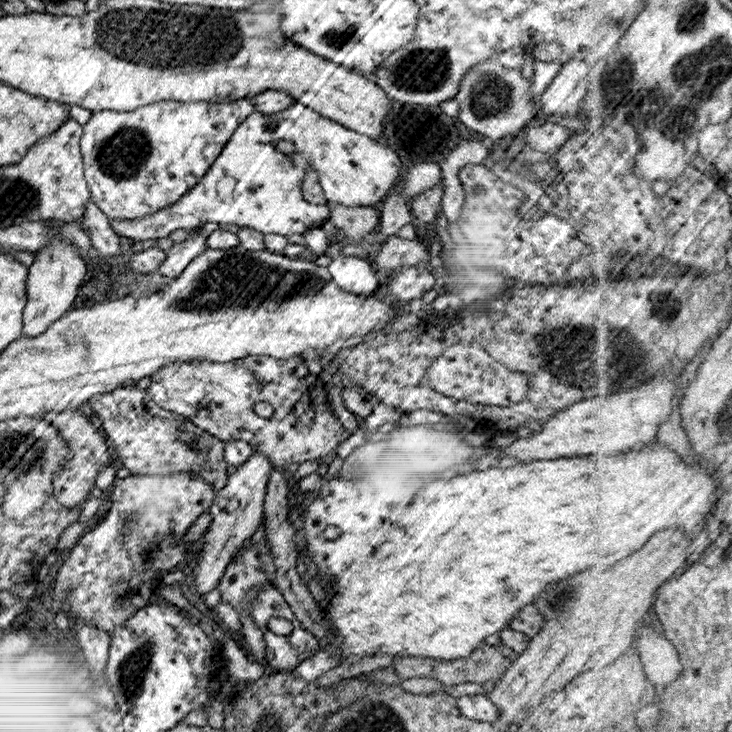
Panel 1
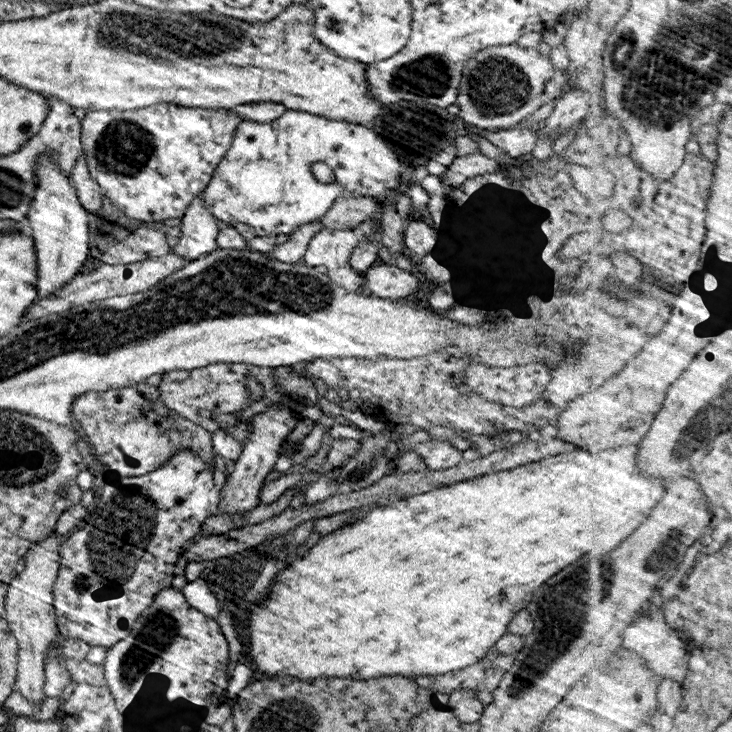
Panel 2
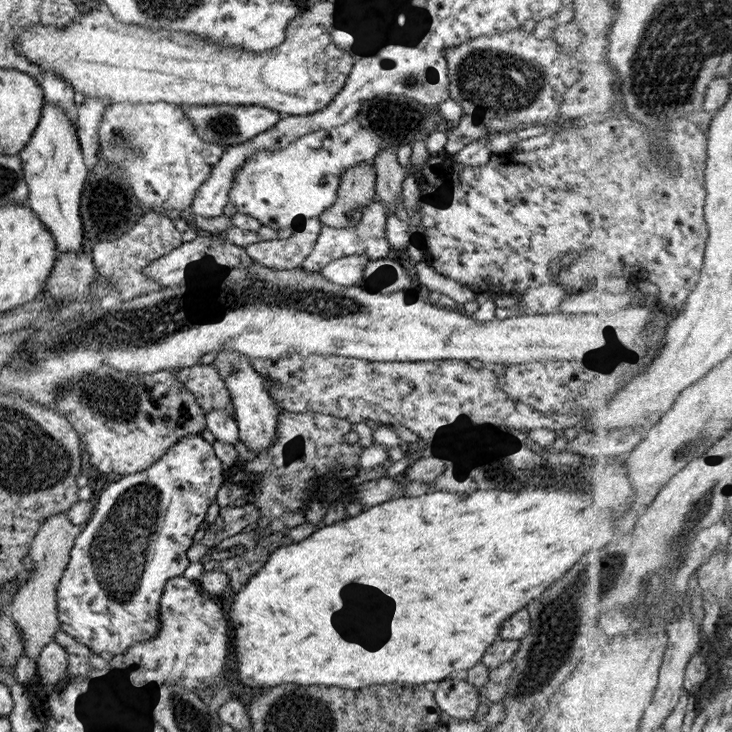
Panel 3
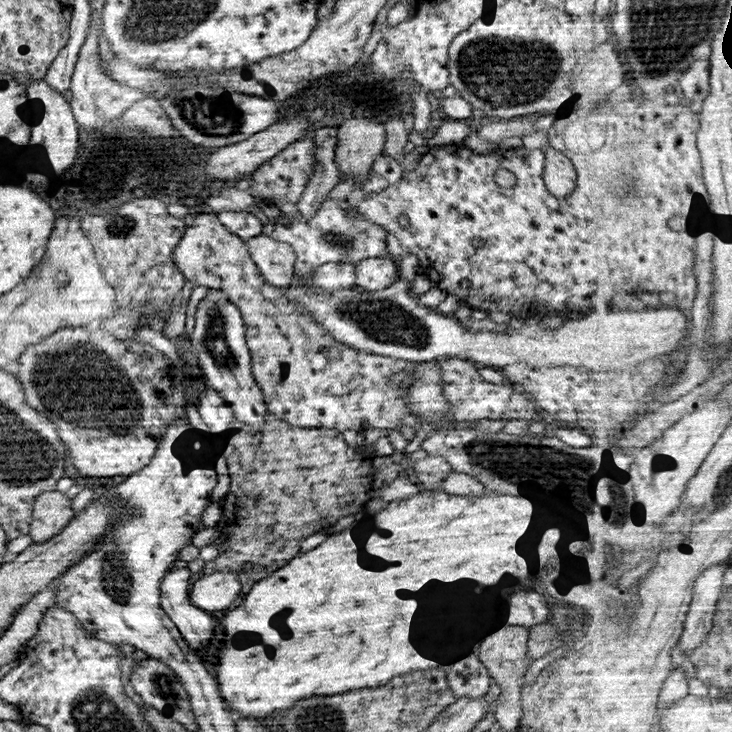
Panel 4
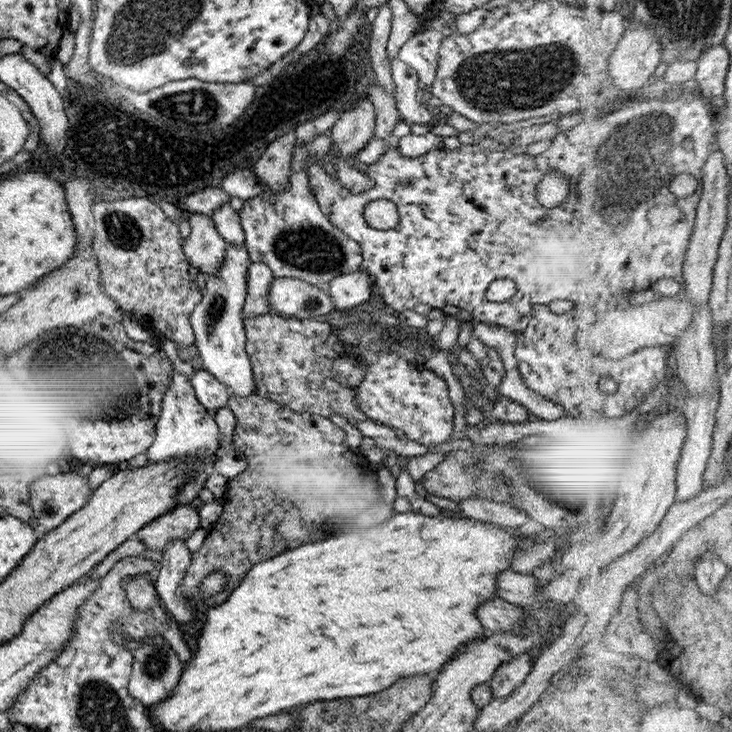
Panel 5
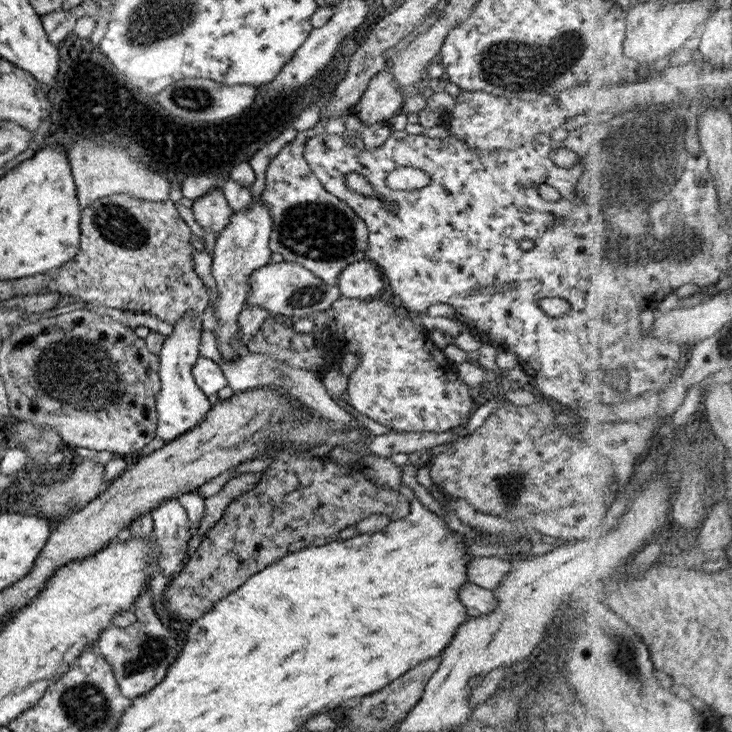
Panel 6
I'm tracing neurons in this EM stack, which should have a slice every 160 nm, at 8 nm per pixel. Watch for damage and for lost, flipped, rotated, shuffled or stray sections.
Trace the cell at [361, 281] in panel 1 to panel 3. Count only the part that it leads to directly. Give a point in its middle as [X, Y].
[367, 238]

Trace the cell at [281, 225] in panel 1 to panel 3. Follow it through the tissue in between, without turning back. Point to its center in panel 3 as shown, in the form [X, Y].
[281, 188]

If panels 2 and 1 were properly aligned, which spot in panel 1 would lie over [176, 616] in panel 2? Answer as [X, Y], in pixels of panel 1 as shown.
[179, 616]

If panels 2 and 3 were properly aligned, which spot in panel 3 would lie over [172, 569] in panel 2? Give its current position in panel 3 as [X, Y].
[173, 568]

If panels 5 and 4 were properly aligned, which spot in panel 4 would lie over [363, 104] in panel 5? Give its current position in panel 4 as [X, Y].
[376, 96]

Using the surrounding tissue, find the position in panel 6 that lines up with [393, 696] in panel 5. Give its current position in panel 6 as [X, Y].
[395, 693]

